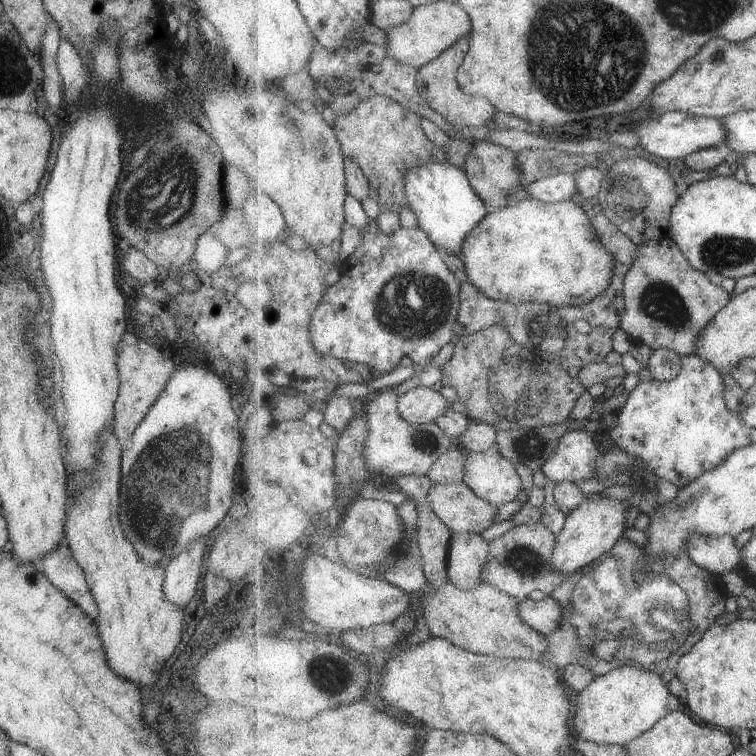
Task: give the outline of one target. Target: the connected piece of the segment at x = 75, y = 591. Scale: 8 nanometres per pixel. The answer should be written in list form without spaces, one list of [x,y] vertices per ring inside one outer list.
[[[60,542],[41,557],[41,570],[47,580],[72,600],[89,618],[96,617],[97,605],[89,592],[84,572],[71,554],[68,544]]]

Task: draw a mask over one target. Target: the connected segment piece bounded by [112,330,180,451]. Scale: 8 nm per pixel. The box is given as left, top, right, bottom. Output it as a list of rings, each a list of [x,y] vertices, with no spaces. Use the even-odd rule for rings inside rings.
[[[129,330],[122,335],[118,344],[116,362],[119,390],[117,400],[113,405],[114,419],[112,424],[112,433],[117,438],[122,451],[125,451],[129,446],[133,431],[149,412],[149,407],[157,400],[169,377],[178,369],[178,364],[180,363],[175,362],[173,357],[165,356],[161,350],[138,339]]]

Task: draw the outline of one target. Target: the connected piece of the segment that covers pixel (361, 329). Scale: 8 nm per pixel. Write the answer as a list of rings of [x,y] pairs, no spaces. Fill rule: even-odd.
[[[369,219],[366,227],[361,229],[364,233],[361,244],[357,250],[342,263],[341,278],[339,281],[328,288],[325,296],[316,308],[316,314],[312,316],[312,341],[316,349],[324,355],[335,357],[344,361],[354,362],[357,364],[369,365],[374,368],[375,377],[383,376],[399,366],[403,356],[410,357],[415,365],[428,365],[445,344],[451,343],[455,336],[454,329],[460,310],[460,290],[462,284],[455,278],[455,274],[449,270],[447,262],[443,260],[443,255],[438,246],[431,240],[429,233],[423,230],[419,225],[416,228],[399,228],[393,234],[386,235],[379,228],[377,219]]]

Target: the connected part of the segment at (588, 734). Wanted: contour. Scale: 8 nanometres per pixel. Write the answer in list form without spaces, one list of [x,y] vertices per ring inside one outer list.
[[[621,665],[593,682],[577,694],[577,709],[573,725],[578,737],[597,744],[627,746],[633,740],[650,731],[660,720],[677,709],[681,700],[669,692],[661,675],[652,669]]]

